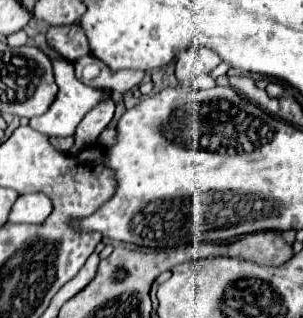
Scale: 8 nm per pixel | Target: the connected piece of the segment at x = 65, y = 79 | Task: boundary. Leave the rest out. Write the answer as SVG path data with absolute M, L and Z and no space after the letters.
M50 56L52 66L54 66L54 78L58 84L58 94L56 100L50 104L50 108L42 114L30 120L30 126L46 136L72 136L72 132L76 130L78 122L96 106L96 100L104 100L110 96L110 90L102 90L102 88L92 88L82 84L76 76L74 76L74 64L70 60L64 60L60 56Z

